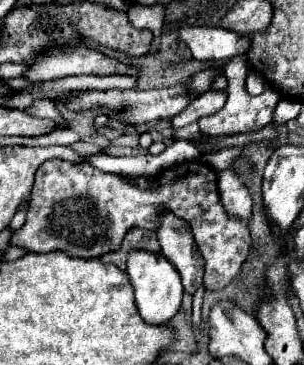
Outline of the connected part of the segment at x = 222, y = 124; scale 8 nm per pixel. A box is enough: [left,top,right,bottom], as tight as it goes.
[198,56,281,137]

